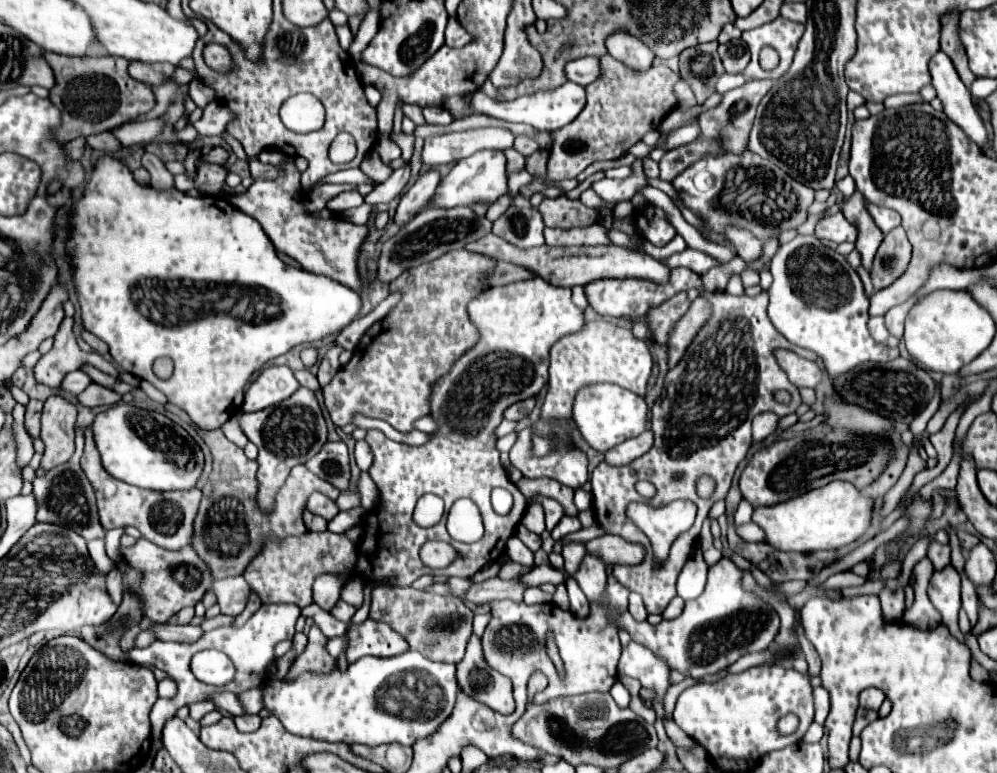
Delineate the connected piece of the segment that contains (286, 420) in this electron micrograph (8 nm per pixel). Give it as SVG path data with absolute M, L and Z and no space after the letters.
M300 388L296 394L292 394L288 400L280 402L278 406L270 406L260 412L242 414L240 426L250 442L258 446L258 504L264 510L270 510L274 504L274 496L278 488L284 484L286 476L290 474L292 466L308 462L312 456L320 452L320 448L326 442L326 422L322 416L322 410L316 402L316 396L312 390Z

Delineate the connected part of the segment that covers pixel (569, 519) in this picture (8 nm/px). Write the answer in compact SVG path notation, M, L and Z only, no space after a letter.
M564 516L550 534L552 534L554 540L560 540L562 536L566 536L566 534L570 534L570 532L576 532L576 530L580 530L580 528L582 528L582 526L580 526L580 522L578 522L576 516Z

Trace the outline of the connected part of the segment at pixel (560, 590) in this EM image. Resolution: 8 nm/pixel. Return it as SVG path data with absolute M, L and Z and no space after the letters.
M564 583L556 586L556 591L553 595L552 602L555 603L556 606L558 606L559 608L562 608L563 610L569 610L569 597Z

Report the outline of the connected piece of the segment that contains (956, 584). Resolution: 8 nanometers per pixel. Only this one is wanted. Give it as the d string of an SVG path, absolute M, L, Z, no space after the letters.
M946 566L946 570L936 570L930 578L928 596L934 608L942 614L942 622L950 633L964 646L965 635L958 626L958 612L961 609L961 576L954 566Z

